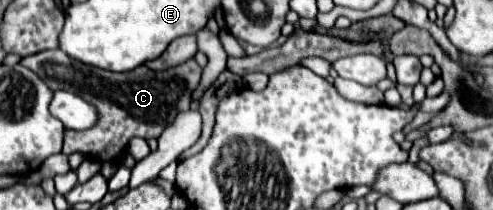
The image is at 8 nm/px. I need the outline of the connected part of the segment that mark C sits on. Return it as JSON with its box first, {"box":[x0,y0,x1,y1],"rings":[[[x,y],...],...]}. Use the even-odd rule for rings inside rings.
{"box":[19,49,201,163],"rings":[[[55,49],[29,55],[19,63],[37,73],[49,85],[49,89],[71,91],[81,99],[93,103],[93,107],[99,113],[99,121],[97,125],[93,125],[93,129],[65,131],[63,153],[71,155],[77,151],[87,157],[95,157],[97,161],[111,163],[119,161],[117,157],[125,153],[129,139],[157,139],[179,111],[189,109],[191,93],[201,79],[201,67],[195,59],[189,59],[165,71],[151,71],[145,65],[141,65],[127,73],[113,73],[105,69],[93,69],[91,65],[81,65],[81,61],[73,61],[71,57],[65,57],[61,49]]]}

